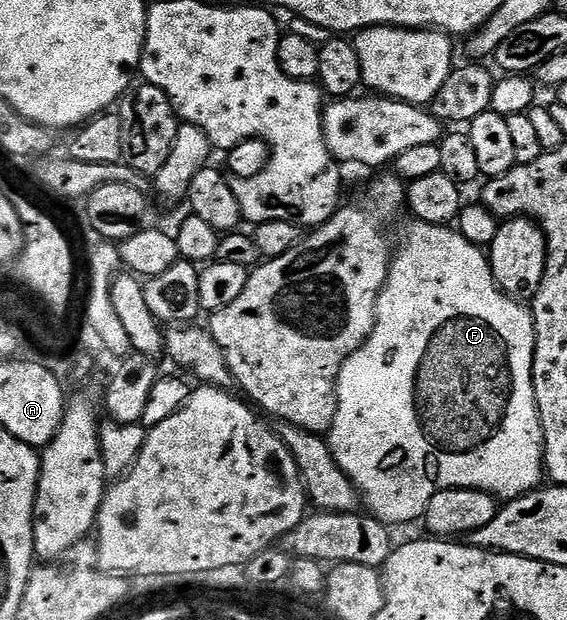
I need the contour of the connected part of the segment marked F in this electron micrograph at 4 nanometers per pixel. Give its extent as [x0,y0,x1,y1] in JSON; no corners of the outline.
[329,222,545,525]

